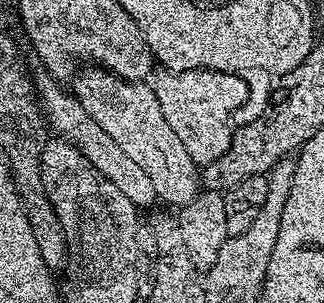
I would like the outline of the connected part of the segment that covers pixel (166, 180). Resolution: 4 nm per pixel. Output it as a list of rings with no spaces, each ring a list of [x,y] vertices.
[[[92,69],[75,80],[74,95],[90,115],[154,181],[157,200],[173,203],[176,209],[194,201],[202,190],[202,175],[198,164],[186,153],[174,129],[162,117],[158,97],[144,81],[119,79],[107,69]]]

